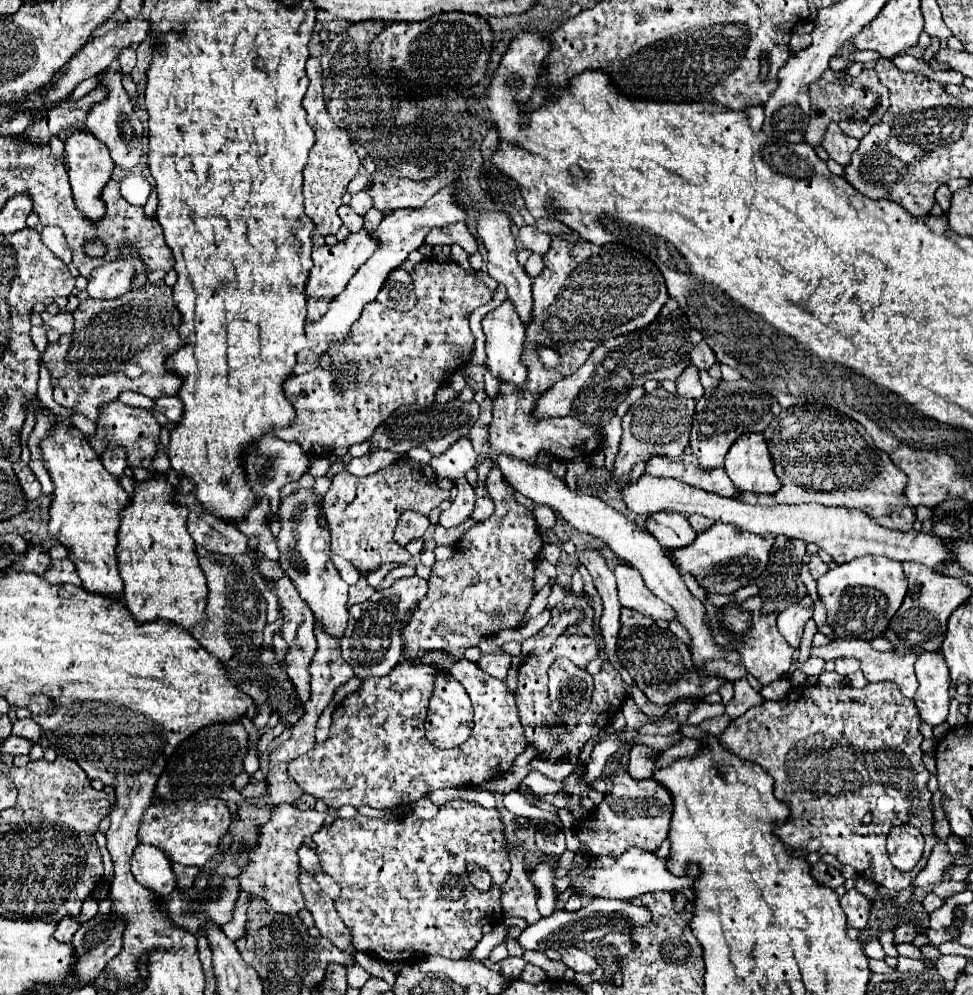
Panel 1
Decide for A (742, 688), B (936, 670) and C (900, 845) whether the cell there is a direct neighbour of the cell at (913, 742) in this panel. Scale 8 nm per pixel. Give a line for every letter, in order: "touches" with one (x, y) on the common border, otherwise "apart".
A: touches (748, 709)
B: touches (917, 709)
C: touches (888, 853)

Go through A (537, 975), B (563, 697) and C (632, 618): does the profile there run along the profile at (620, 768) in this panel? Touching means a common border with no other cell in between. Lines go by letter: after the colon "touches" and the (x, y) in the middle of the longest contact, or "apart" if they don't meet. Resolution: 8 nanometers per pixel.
A: apart
B: apart
C: apart

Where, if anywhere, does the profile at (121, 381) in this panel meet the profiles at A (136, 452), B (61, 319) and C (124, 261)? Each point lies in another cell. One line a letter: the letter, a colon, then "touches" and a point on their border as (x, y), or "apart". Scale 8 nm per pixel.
A: touches (103, 404)
B: touches (73, 326)
C: touches (117, 296)

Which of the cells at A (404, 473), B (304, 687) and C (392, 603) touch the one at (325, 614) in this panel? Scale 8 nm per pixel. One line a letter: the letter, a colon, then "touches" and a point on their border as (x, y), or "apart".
A: touches (330, 540)
B: touches (300, 597)
C: touches (346, 625)

